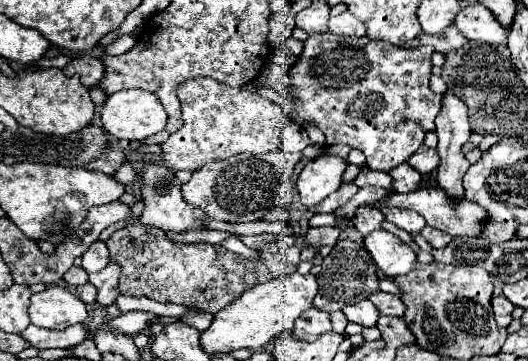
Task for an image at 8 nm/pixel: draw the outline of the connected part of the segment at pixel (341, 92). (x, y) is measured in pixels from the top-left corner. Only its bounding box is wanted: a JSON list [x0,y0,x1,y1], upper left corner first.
[289,31,441,171]

